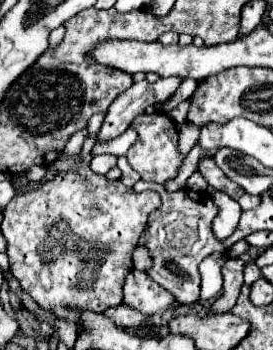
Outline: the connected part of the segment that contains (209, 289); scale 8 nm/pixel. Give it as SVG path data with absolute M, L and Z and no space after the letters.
M212 253L202 261L200 273L202 273L202 299L216 299L220 289L222 289L222 275L220 269L224 265L224 255L222 253Z

